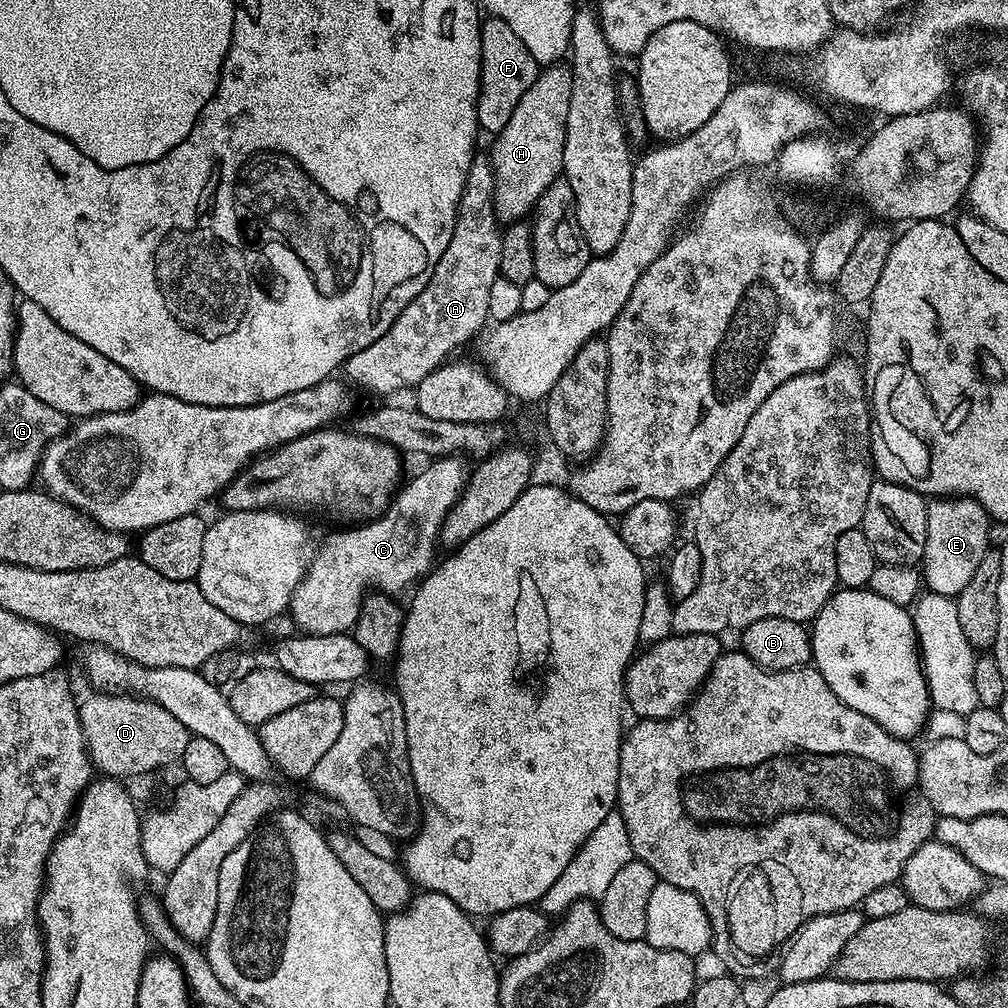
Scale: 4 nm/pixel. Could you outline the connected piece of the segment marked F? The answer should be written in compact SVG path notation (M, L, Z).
M493 16L485 17L480 26L480 84L478 106L476 107L477 125L489 134L505 128L514 107L522 94L530 88L540 71L536 59L526 50L518 34L510 26Z

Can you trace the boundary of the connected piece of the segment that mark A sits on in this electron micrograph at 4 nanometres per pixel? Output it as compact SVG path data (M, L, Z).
M475 155L471 168L467 172L467 180L460 195L459 210L455 220L454 234L450 245L446 246L430 281L423 287L422 293L411 300L399 314L398 318L378 338L377 342L366 346L347 360L343 367L345 379L376 394L390 394L404 388L414 388L420 384L426 374L433 372L449 357L450 352L472 339L485 327L485 320L490 310L494 284L499 279L501 264L501 242L503 235L493 202L493 190L496 178L493 174L491 159Z

